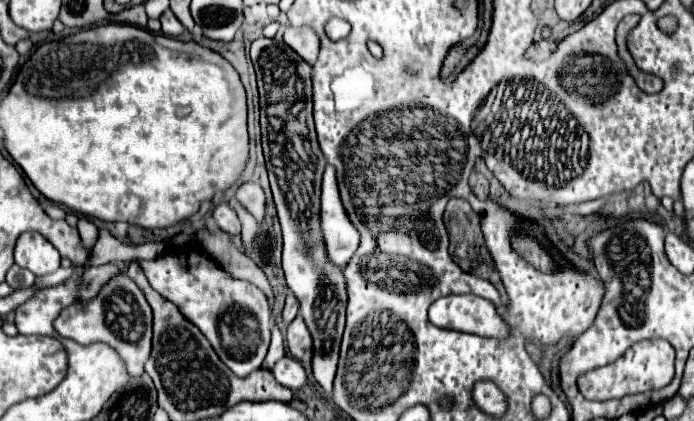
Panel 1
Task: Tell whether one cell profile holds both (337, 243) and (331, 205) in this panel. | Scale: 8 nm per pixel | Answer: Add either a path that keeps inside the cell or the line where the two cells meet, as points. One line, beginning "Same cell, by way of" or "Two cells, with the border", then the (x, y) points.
Same cell, by way of (336, 224)

